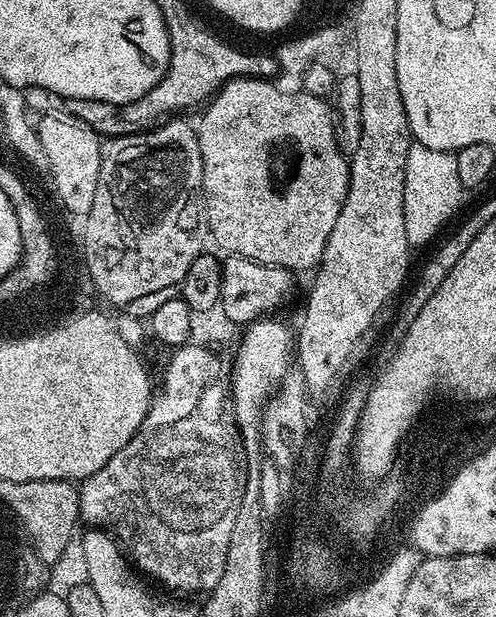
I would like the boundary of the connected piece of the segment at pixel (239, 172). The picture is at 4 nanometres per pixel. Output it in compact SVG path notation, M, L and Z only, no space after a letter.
M249 76L231 79L214 94L202 112L202 123L197 123L196 126L202 153L202 193L206 196L208 234L213 241L214 238L218 241L219 248L217 249L227 250L225 253L235 258L247 258L269 266L283 266L285 270L291 272L313 271L322 261L322 253L328 244L328 236L332 228L336 228L336 216L340 216L340 208L344 208L344 200L350 183L350 163L347 155L342 155L343 147L338 141L338 135L334 132L336 118L331 107L316 95L307 92L292 95L278 92L273 81Z

